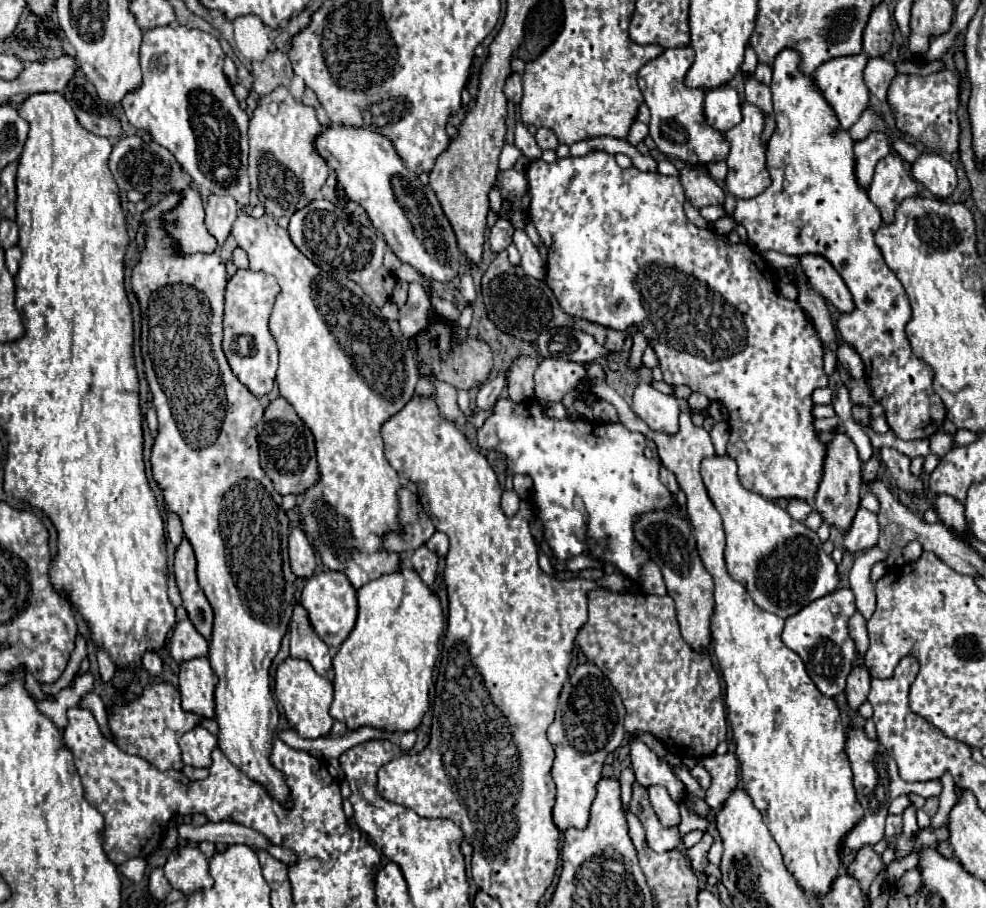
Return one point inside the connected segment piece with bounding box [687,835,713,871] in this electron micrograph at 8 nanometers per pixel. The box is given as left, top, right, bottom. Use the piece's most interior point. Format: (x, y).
(698, 855)

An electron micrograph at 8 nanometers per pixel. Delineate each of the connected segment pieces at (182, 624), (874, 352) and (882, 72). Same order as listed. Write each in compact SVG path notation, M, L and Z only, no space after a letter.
M183 619L175 625L171 641L169 641L169 651L175 661L183 663L195 657L205 657L209 651L209 643L195 631L189 619Z
M783 49L773 63L773 107L775 107L775 131L767 143L767 159L771 185L753 199L737 199L731 217L747 229L749 247L757 253L779 251L785 255L823 255L849 287L855 309L851 315L841 315L837 329L845 343L849 343L865 363L865 381L869 383L873 397L887 411L887 423L891 431L901 439L927 439L935 435L945 421L945 405L933 391L933 369L913 355L905 325L911 321L911 307L897 275L887 267L879 247L875 245L875 233L881 227L881 215L867 197L867 191L855 177L855 153L853 139L839 127L837 115L823 97L811 75L801 71L801 55L795 49Z
M869 57L867 67L865 67L865 83L869 87L869 91L879 99L885 101L887 95L887 87L891 83L891 79L895 77L895 65L889 63L883 57Z

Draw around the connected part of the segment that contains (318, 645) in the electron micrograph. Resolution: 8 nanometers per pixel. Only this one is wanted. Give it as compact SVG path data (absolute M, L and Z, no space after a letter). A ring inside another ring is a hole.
M301 603L293 605L293 617L289 623L289 635L291 635L291 657L293 659L305 659L313 665L313 669L319 675L327 675L331 667L331 655L329 647L319 639L315 629L309 623L307 611Z

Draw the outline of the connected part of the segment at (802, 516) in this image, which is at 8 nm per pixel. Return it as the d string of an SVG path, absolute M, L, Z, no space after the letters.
M789 499L789 503L787 503L787 511L789 511L789 515L791 515L795 521L803 523L803 521L807 519L807 515L813 511L813 507L811 507L809 503L805 503L805 501Z

